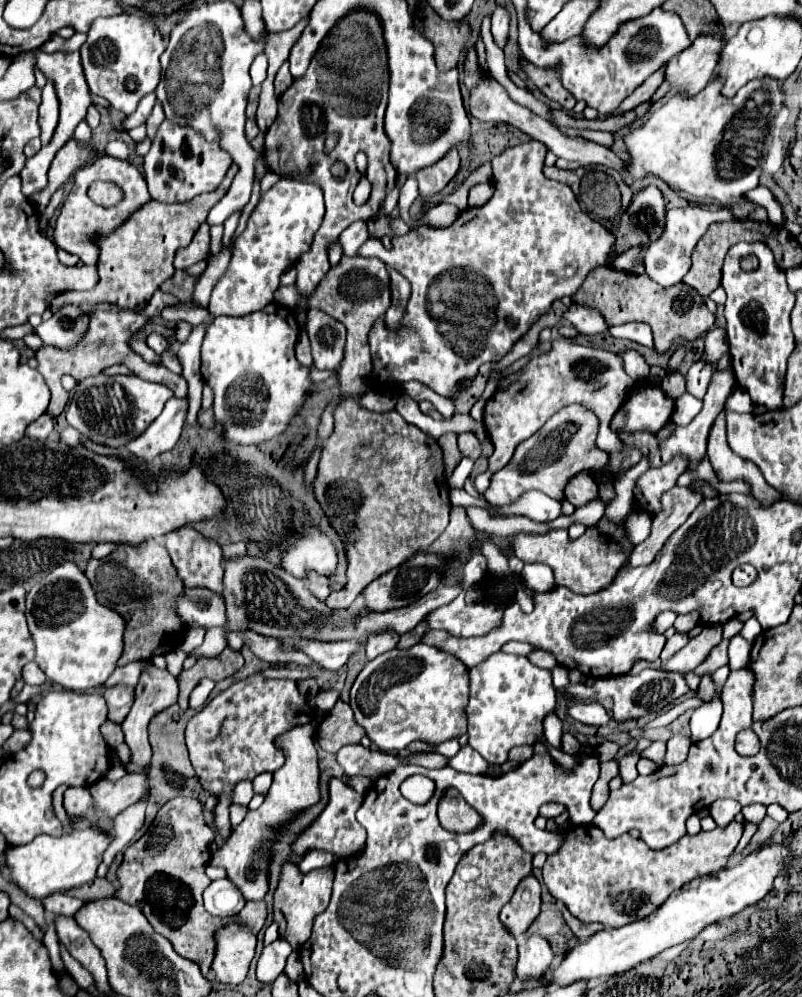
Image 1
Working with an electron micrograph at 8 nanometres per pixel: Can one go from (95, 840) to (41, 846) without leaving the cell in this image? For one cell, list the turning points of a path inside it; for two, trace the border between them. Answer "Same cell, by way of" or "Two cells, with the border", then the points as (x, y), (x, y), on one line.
Same cell, by way of (68, 860)

